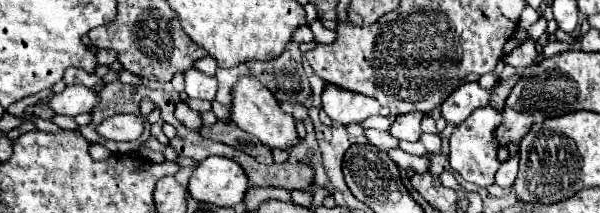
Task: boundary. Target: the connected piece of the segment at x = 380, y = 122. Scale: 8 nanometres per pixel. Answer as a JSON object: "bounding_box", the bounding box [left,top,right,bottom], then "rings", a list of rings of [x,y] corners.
{"bounding_box":[360,116,392,130],"rings":[[[372,116],[368,120],[364,120],[360,126],[362,128],[376,128],[376,130],[388,130],[392,124],[390,118],[384,118],[384,116]]]}

